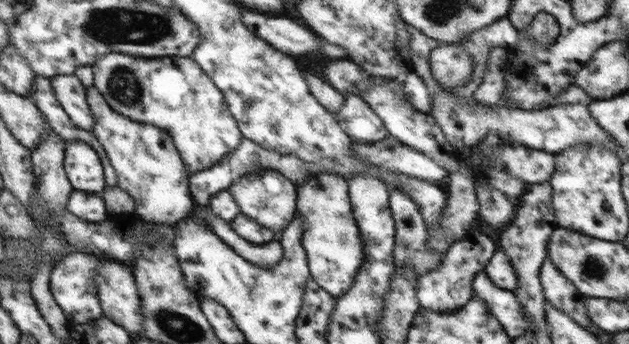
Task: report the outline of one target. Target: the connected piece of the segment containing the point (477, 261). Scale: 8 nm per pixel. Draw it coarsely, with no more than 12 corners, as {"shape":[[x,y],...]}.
{"shape":[[477,231],[453,242],[415,283],[419,305],[450,312],[495,251]]}

